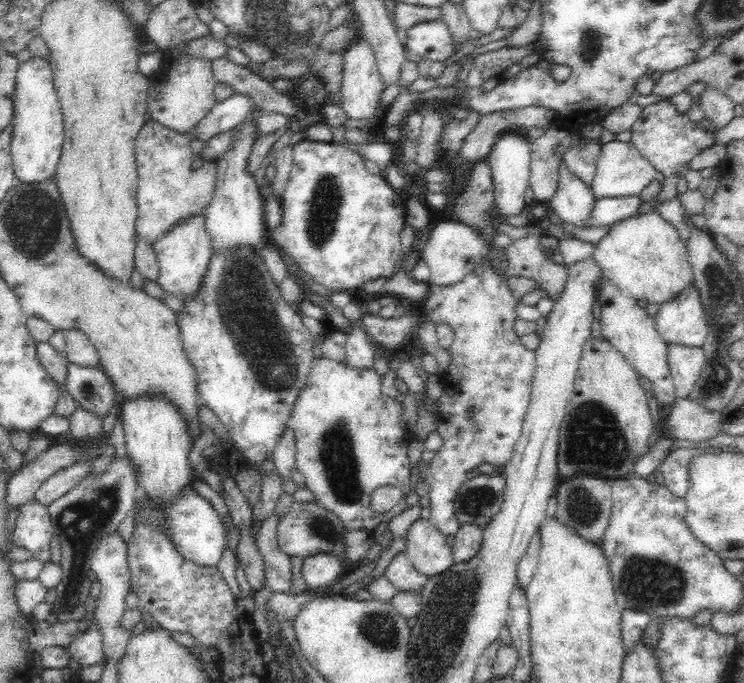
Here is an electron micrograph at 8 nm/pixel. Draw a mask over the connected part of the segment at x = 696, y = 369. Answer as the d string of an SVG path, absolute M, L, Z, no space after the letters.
M669 344L667 361L677 398L689 398L705 363L702 347Z

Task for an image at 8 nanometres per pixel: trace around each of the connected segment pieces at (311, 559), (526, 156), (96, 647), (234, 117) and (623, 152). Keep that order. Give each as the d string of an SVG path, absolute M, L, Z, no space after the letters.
M319 552L303 558L301 573L308 591L330 586L337 576L342 576L342 572L342 563L334 553Z
M507 133L492 145L486 158L490 171L492 171L492 182L494 183L494 202L498 208L500 216L512 218L526 211L529 206L524 201L524 190L528 188L530 168L530 145L528 135Z
M83 627L68 647L71 658L81 666L100 664L104 655L102 635L96 628Z
M234 93L223 101L217 101L212 110L196 124L196 128L187 132L189 141L210 140L220 132L230 131L238 127L250 114L254 104L248 94Z
M617 139L601 145L600 156L597 158L595 169L593 181L589 184L595 198L614 198L640 194L650 182L655 180L657 172L632 143Z

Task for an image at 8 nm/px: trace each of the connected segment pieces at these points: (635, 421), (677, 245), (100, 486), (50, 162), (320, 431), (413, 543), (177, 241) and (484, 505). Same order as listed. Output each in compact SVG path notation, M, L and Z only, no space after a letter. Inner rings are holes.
M588 337L581 352L573 392L559 428L557 466L561 480L576 476L594 476L614 480L634 472L636 460L648 452L647 444L653 431L646 389L640 385L641 376L604 337Z
M658 211L644 214L636 213L609 226L608 232L595 244L591 258L601 269L601 276L616 284L634 299L644 299L648 303L661 305L675 297L693 280L693 269L687 256L687 246L680 240L678 231L672 223L666 221Z
M128 455L115 458L104 472L90 474L70 492L48 506L54 535L58 536L61 542L62 567L62 580L54 588L57 600L51 606L52 613L57 616L64 613L68 616L76 608L74 606L79 601L82 582L91 570L94 550L102 538L118 531L126 516L134 511L135 502L145 494L143 488L138 486L137 477L137 466L132 458Z
M34 56L19 66L14 99L10 152L17 180L35 183L50 177L56 178L55 170L61 158L64 126L62 107L53 83L53 72L46 59Z
M316 357L306 386L300 390L286 424L295 432L295 468L304 475L306 487L314 494L319 506L336 514L348 532L363 530L373 533L380 523L388 523L407 509L405 499L411 491L410 460L406 452L413 437L400 427L402 403L398 398L382 393L380 378L374 368L350 368L338 361ZM392 485L400 488L402 501L384 515L374 513L370 509L372 492L380 486Z
M418 519L406 535L406 553L412 566L427 577L436 576L456 564L450 546L428 519Z
M205 213L188 215L180 219L153 244L159 265L159 275L156 281L165 291L176 295L180 300L195 295L210 262L210 256L213 254L210 235L206 231L204 222Z
M480 473L476 478L464 480L454 500L458 523L461 526L476 524L482 530L486 528L494 515L501 512L504 488L506 479L503 474L488 476Z

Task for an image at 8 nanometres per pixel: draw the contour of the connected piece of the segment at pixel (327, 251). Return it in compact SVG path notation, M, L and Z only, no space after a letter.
M303 139L292 147L293 165L289 173L289 179L281 194L282 220L276 227L268 231L271 242L278 247L282 255L286 255L296 263L296 267L305 272L312 280L321 284L324 288L334 291L352 292L360 288L368 280L376 280L381 276L390 277L397 269L397 261L400 258L400 232L405 223L405 202L407 199L399 195L398 190L390 186L385 177L370 173L362 157L358 152L351 149L350 145L337 145L336 143L325 143Z

